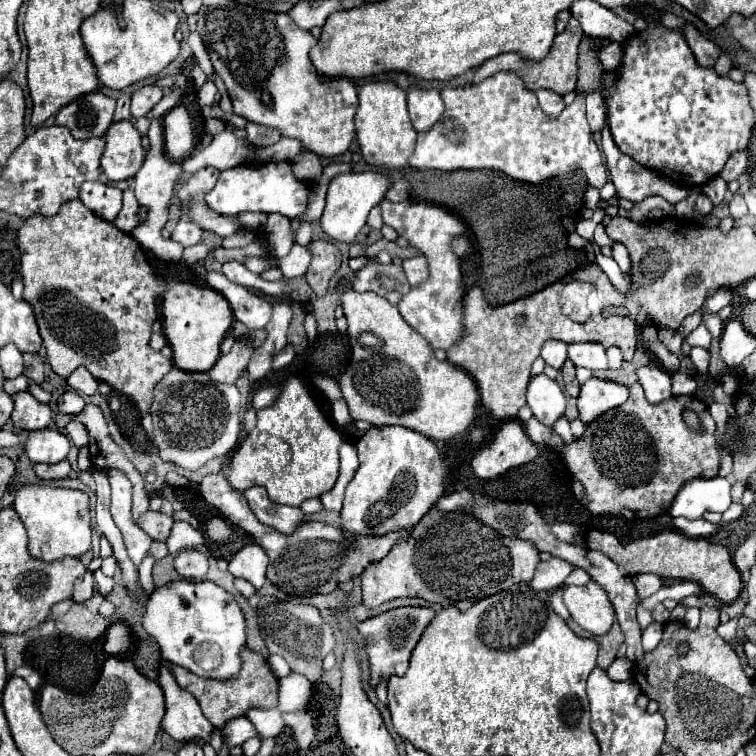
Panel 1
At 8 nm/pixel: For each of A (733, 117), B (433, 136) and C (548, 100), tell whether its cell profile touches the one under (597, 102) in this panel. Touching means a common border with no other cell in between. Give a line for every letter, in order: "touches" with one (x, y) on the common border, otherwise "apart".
A: touches (605, 103)
B: touches (586, 115)
C: apart

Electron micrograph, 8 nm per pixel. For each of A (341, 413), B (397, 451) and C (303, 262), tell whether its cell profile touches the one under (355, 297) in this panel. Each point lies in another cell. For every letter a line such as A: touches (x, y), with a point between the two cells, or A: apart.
A: touches (347, 408)
B: touches (410, 428)
C: apart

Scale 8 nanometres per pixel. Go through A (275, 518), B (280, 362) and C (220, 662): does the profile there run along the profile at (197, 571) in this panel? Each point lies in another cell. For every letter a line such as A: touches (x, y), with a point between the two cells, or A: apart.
A: apart
B: apart
C: touches (192, 579)

